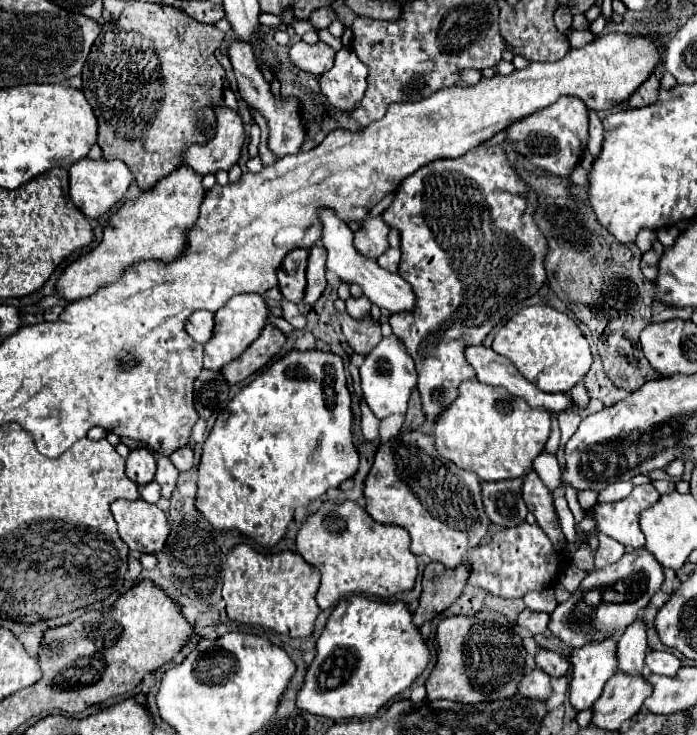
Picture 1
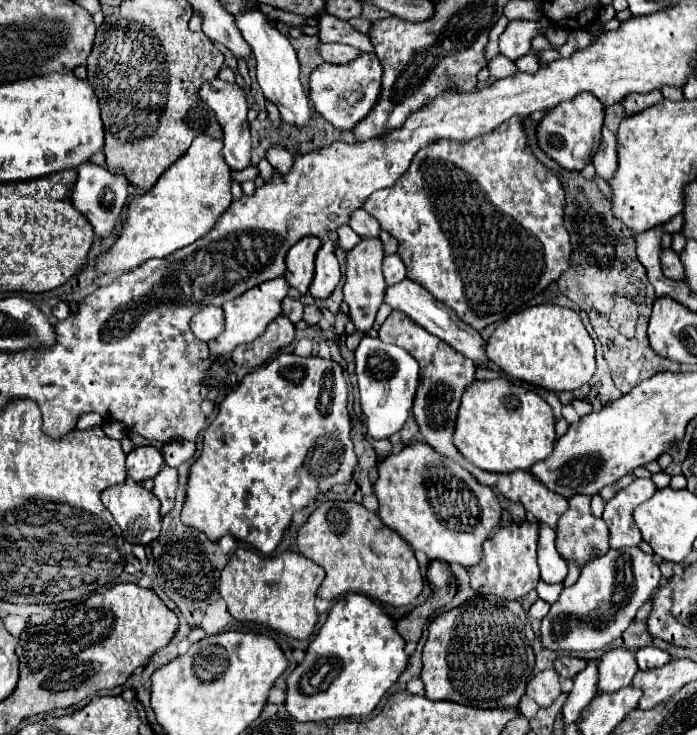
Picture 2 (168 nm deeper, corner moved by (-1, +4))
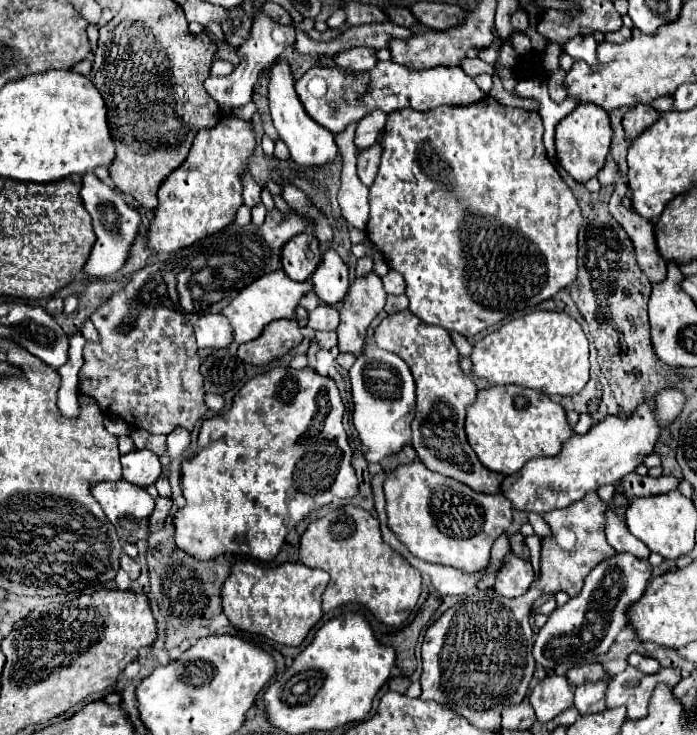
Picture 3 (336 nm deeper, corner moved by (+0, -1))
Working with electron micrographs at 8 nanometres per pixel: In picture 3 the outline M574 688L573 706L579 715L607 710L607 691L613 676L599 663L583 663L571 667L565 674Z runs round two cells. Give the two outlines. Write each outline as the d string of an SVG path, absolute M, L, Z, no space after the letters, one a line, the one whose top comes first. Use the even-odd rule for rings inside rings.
M583 663L571 667L565 674L565 678L568 679L571 687L579 686L583 682L597 681L602 679L607 671L599 663Z
M607 673L602 679L583 682L574 687L573 706L579 710L580 716L607 710L607 691L612 678L613 676Z

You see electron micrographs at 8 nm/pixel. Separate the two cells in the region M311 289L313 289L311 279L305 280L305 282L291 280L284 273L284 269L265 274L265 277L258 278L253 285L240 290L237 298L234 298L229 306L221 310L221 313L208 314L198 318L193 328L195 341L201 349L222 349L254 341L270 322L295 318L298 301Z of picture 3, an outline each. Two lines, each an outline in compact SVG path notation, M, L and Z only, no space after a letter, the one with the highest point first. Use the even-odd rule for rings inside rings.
M281 269L265 274L265 277L258 278L258 281L255 281L253 285L240 290L237 298L234 298L229 306L221 310L222 315L226 316L231 326L232 346L254 341L272 321L295 318L295 308L299 305L298 301L311 289L313 289L311 279L297 282L288 278L284 269Z
M222 313L208 314L198 318L193 329L195 341L201 349L222 349L232 346L231 326Z

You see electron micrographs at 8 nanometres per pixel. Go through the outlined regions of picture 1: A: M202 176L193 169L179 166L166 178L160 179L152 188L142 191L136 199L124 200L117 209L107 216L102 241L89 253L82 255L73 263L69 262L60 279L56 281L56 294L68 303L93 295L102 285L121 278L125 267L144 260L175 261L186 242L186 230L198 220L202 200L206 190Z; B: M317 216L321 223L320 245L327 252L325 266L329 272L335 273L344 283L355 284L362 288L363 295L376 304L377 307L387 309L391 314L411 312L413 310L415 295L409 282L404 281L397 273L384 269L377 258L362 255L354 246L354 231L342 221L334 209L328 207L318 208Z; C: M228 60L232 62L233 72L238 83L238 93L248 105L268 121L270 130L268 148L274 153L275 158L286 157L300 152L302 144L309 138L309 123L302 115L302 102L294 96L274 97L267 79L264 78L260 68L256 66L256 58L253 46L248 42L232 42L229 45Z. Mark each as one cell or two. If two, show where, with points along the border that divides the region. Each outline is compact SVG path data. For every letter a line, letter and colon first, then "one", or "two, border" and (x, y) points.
A: one
B: one
C: one

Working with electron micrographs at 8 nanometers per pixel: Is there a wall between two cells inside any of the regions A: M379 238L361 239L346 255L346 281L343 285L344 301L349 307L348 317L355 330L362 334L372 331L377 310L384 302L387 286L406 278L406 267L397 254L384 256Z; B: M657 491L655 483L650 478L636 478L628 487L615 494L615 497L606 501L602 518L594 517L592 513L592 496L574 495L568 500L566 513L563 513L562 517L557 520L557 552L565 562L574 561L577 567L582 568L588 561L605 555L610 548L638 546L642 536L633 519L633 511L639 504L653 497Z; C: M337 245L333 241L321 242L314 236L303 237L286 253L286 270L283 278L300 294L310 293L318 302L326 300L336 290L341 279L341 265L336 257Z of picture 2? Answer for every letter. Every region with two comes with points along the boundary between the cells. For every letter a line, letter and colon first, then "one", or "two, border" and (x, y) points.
A: two, border (384, 256), (382, 258), (381, 270), (384, 282), (388, 285)
B: two, border (602, 517), (608, 529), (610, 547)
C: two, border (322, 242), (315, 254), (313, 275), (308, 286), (308, 292)

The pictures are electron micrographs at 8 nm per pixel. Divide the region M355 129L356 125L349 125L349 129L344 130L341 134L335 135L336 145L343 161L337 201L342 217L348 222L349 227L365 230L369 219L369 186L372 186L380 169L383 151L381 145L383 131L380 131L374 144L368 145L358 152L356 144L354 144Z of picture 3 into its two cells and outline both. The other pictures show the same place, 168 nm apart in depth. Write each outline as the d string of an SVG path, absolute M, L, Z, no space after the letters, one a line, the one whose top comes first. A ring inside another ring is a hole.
M356 125L335 135L336 145L341 155L340 189L337 201L344 220L349 227L365 230L369 219L369 187L357 176L357 148L354 144Z
M381 130L374 144L368 145L357 153L357 176L367 187L372 186L380 169L383 151L382 137L383 131Z

